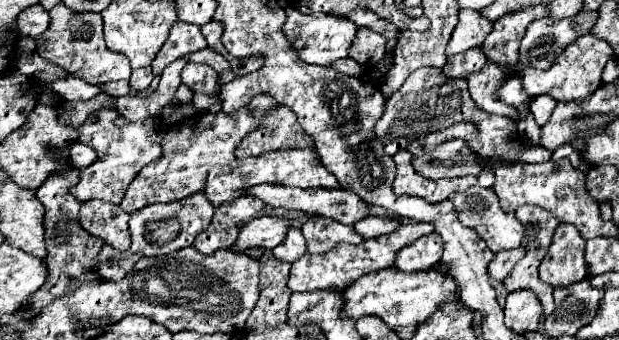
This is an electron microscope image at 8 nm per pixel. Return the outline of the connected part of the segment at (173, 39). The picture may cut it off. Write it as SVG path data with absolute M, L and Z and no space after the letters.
M175 21L175 25L171 27L171 33L163 45L163 49L157 53L155 61L151 63L153 67L153 75L161 75L161 71L173 63L179 57L185 57L187 53L199 51L207 47L203 35L201 35L201 27L197 25L187 25L183 21Z

